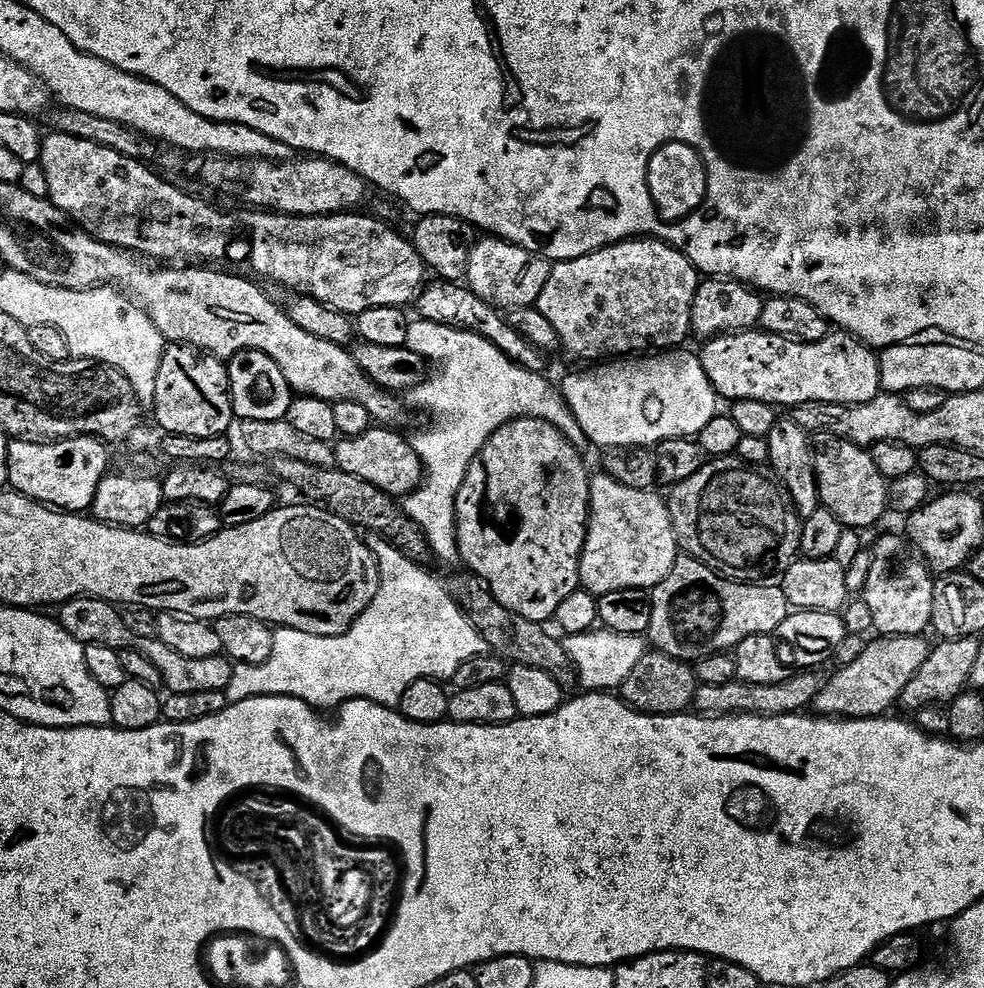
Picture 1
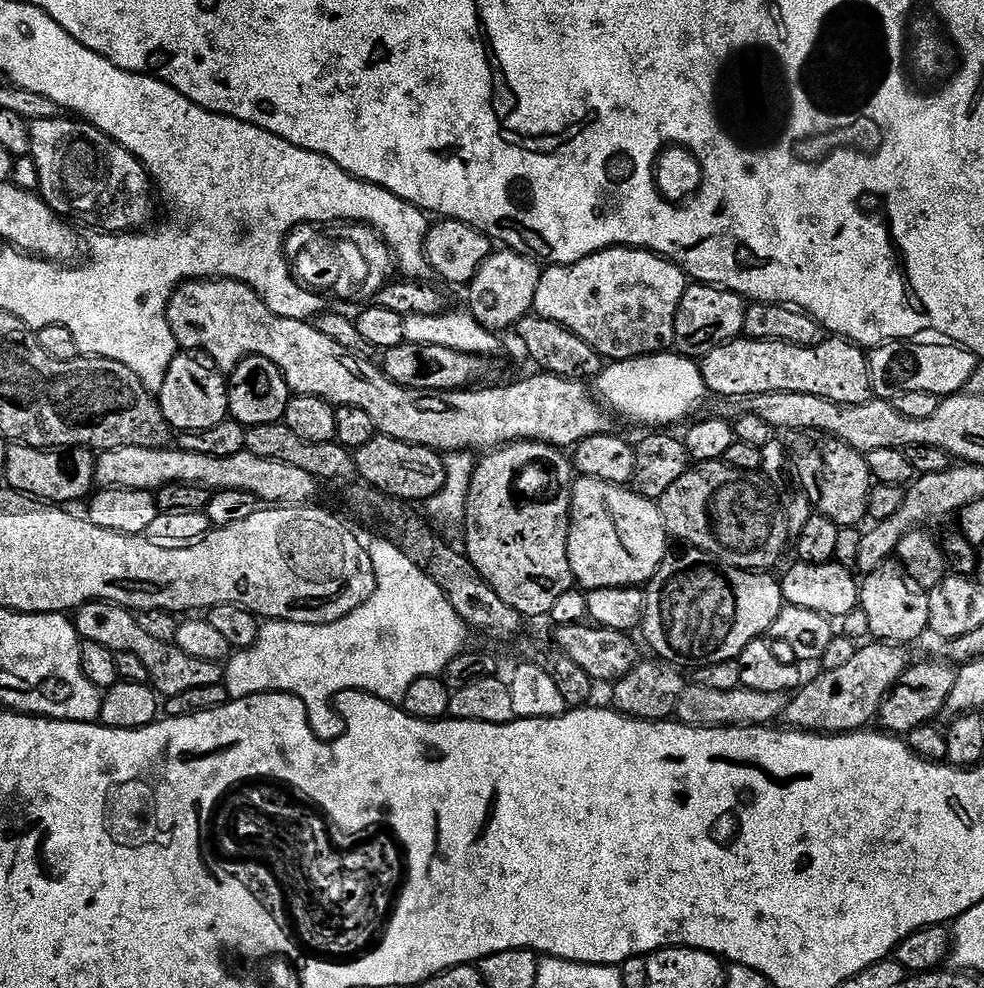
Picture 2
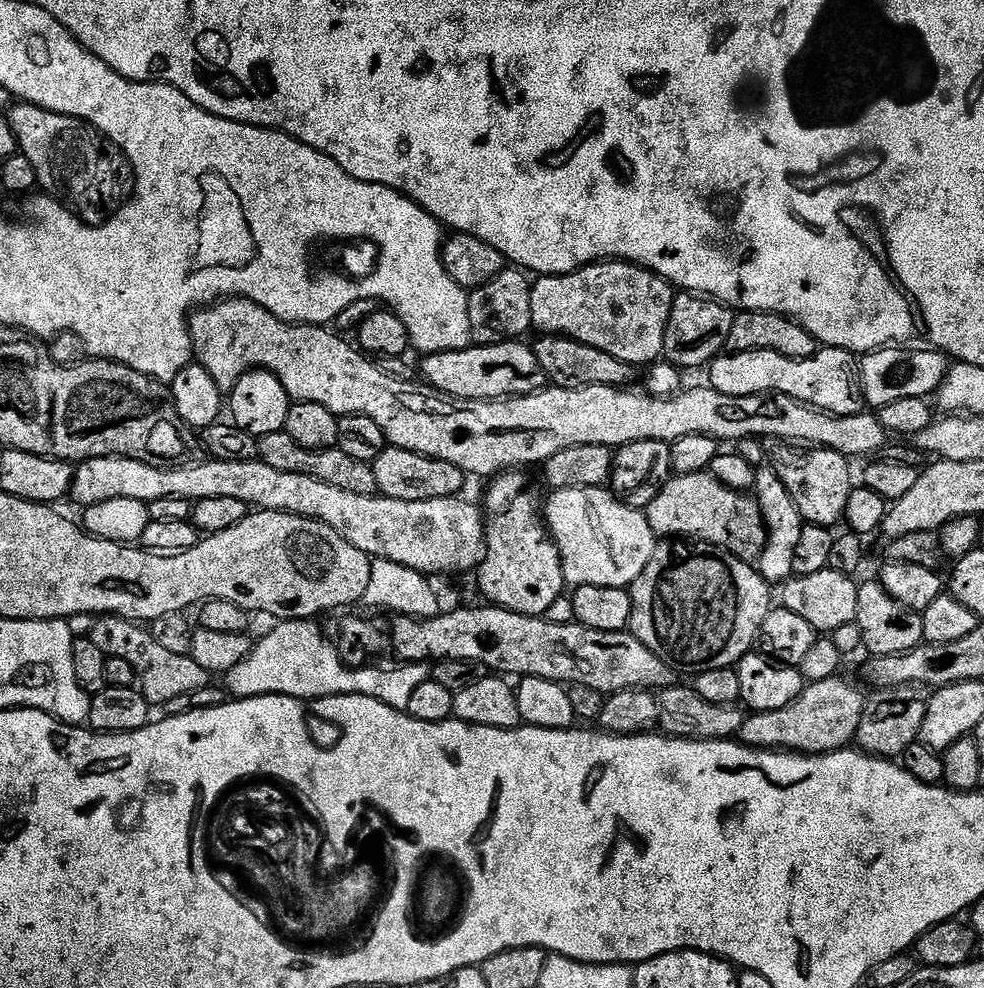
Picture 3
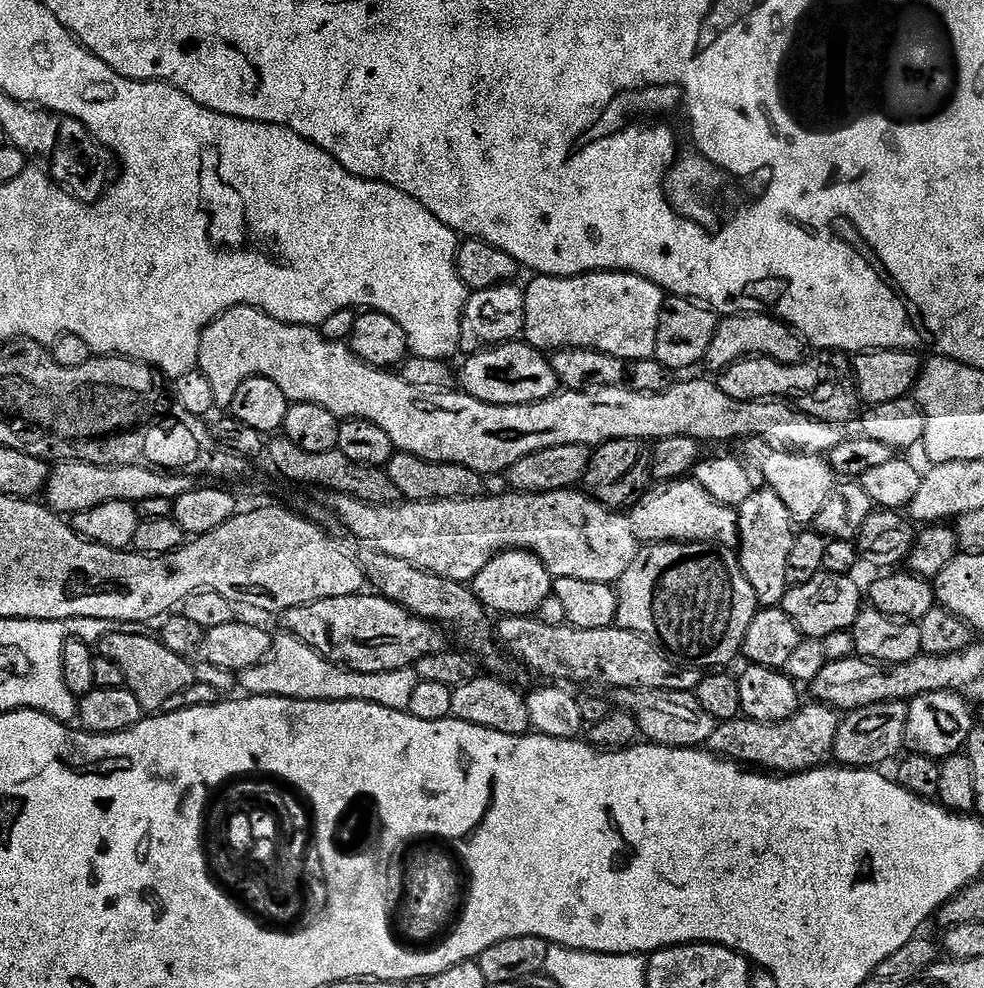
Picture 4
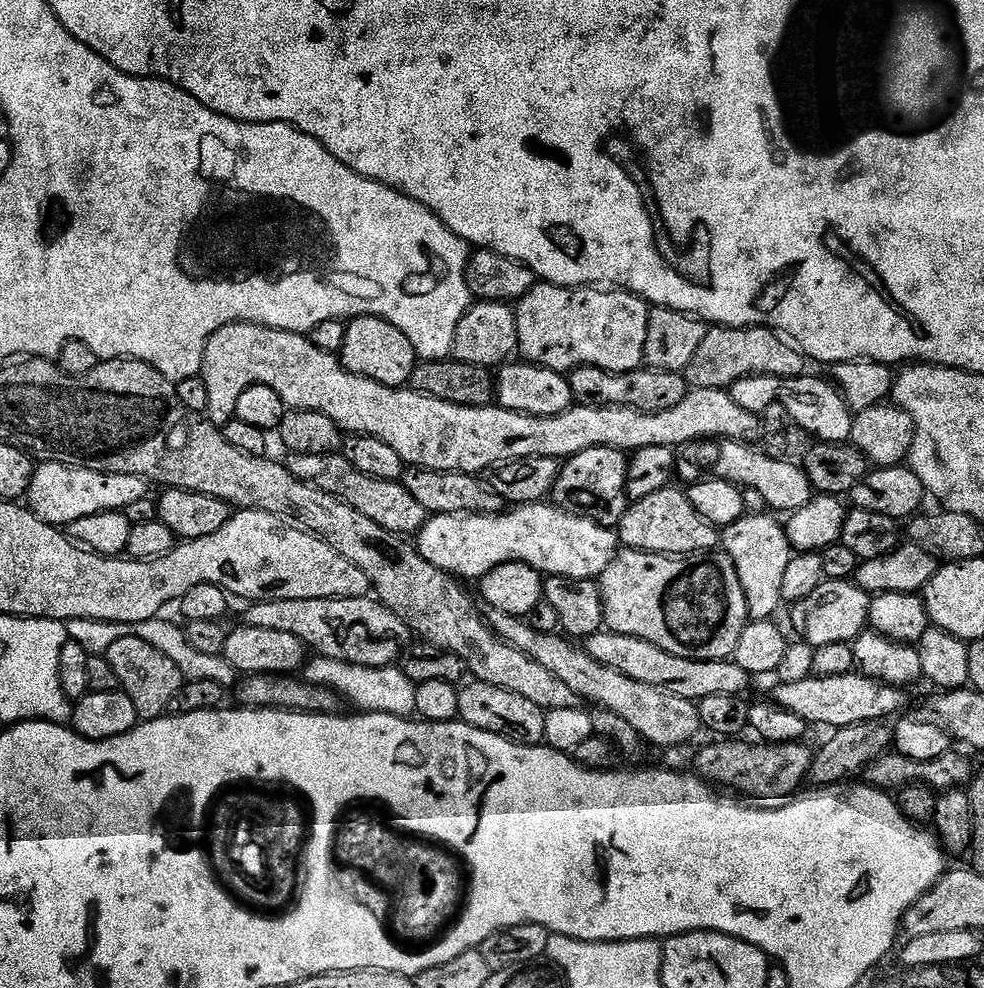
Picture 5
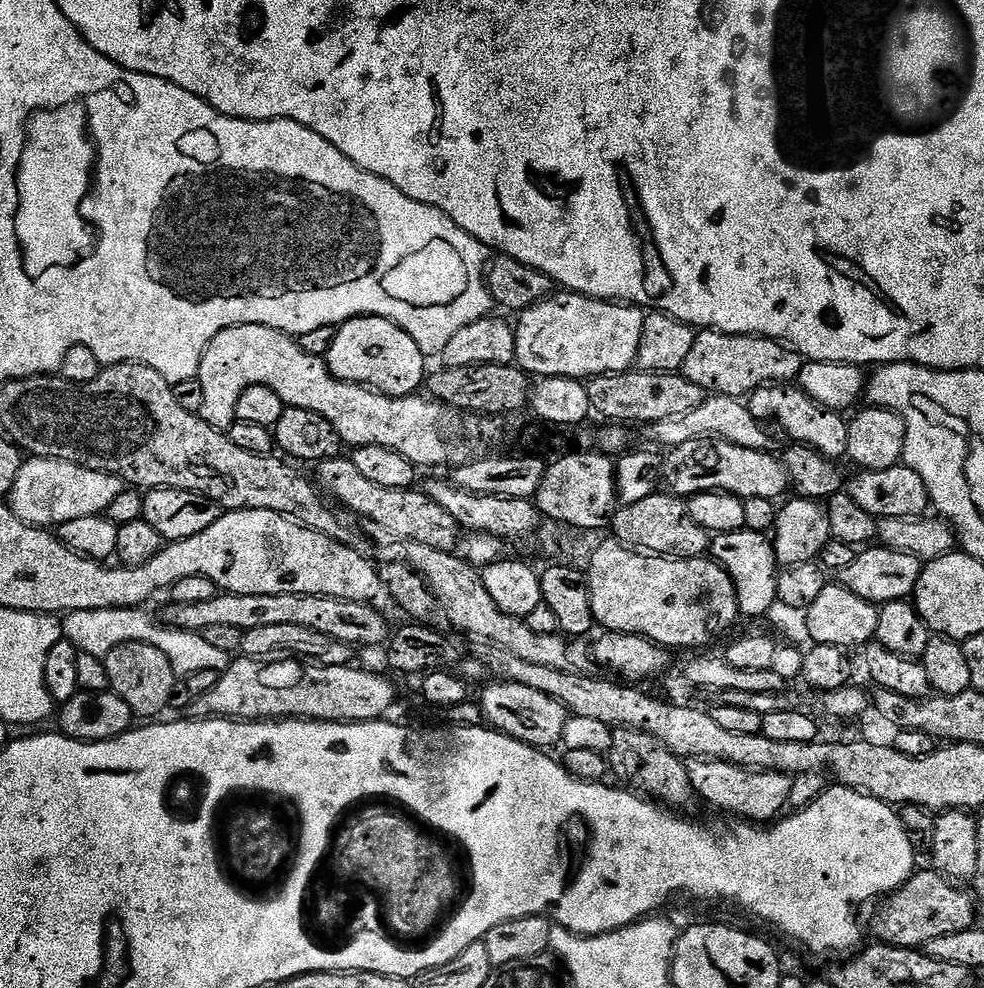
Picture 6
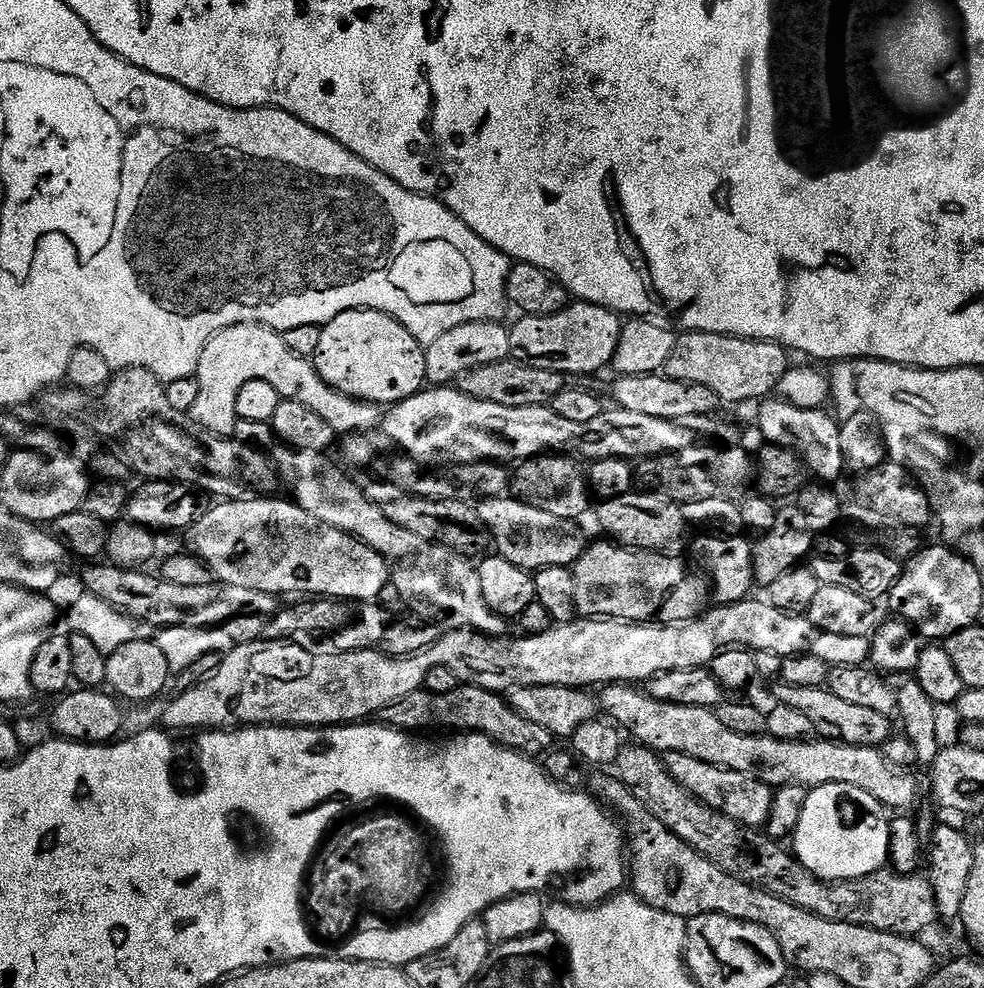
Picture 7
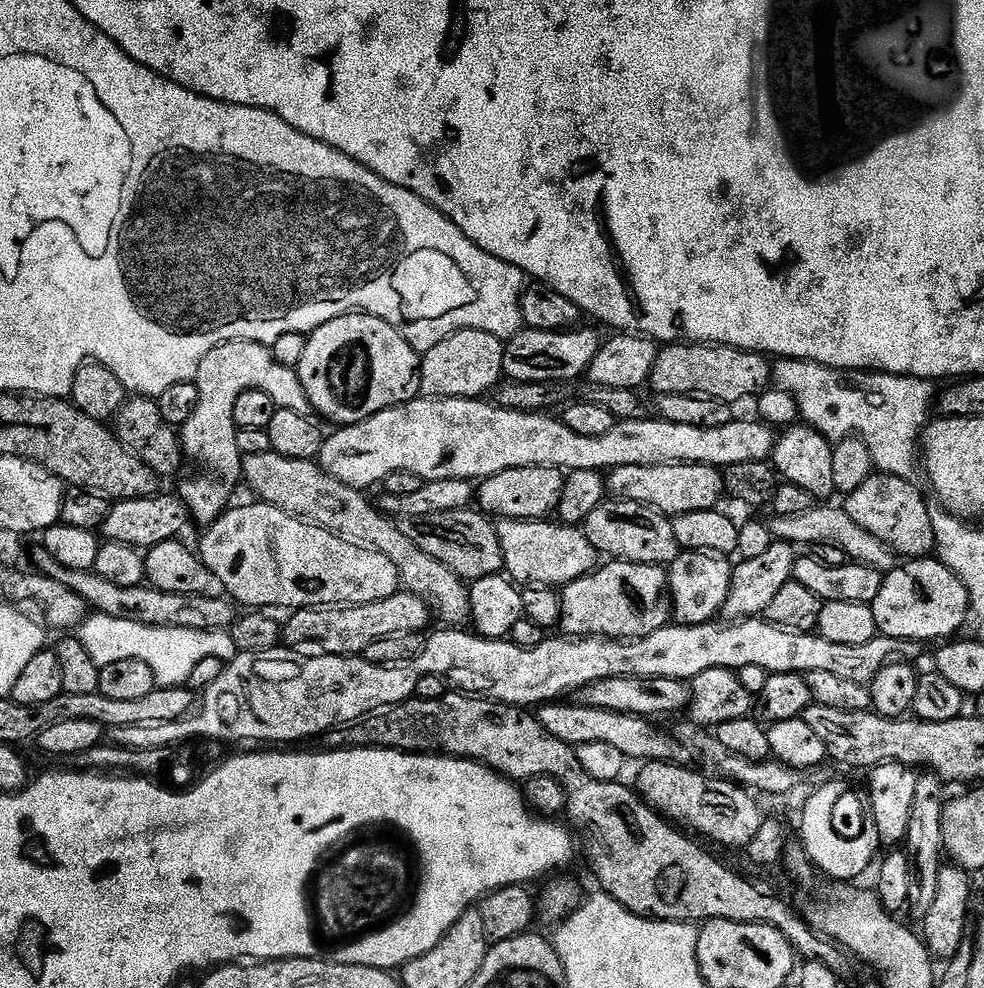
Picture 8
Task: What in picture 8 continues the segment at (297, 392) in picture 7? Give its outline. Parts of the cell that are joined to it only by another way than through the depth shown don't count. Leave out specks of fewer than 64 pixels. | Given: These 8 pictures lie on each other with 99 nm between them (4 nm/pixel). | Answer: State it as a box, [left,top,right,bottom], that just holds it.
[178,340,298,526]

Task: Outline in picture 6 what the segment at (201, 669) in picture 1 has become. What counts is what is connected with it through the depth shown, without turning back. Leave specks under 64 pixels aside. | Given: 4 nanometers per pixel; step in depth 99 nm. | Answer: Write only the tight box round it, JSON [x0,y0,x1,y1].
[103,640,177,718]

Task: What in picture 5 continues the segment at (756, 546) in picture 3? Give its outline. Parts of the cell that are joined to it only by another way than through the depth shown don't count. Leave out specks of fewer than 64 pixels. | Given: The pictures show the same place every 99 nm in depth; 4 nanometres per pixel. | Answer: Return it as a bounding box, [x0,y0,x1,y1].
[618,486,721,558]

